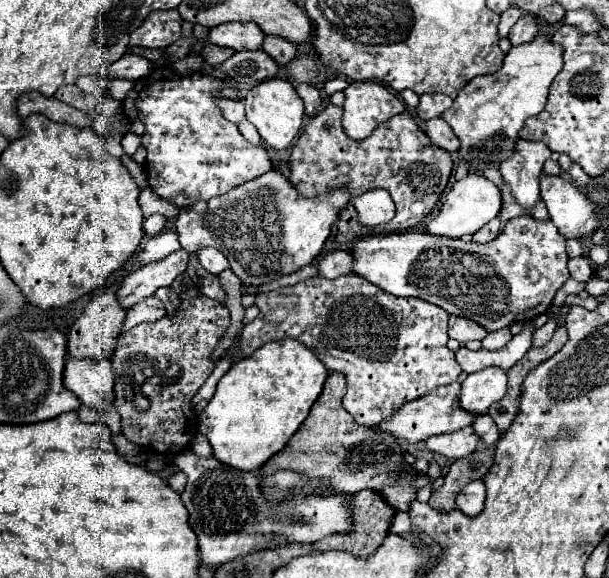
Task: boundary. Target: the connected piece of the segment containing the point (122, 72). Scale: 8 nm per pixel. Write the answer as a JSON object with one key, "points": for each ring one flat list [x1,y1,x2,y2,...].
{"points":[[125,54,121,60,117,60,111,66,111,74,117,78,127,78,127,80,139,80,143,76,149,76,153,70,153,64,143,58,139,58,139,54]]}

